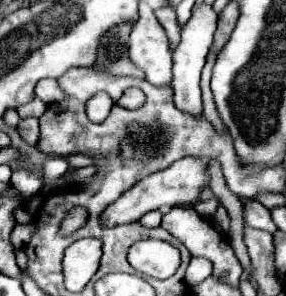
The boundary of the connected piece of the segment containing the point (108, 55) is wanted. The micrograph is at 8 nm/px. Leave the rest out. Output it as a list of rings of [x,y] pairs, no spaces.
[[[121,24],[111,28],[103,38],[101,38],[101,48],[99,56],[95,62],[97,70],[117,74],[117,76],[135,76],[135,78],[145,78],[143,72],[129,60],[127,54],[127,40],[129,40],[131,24]]]

